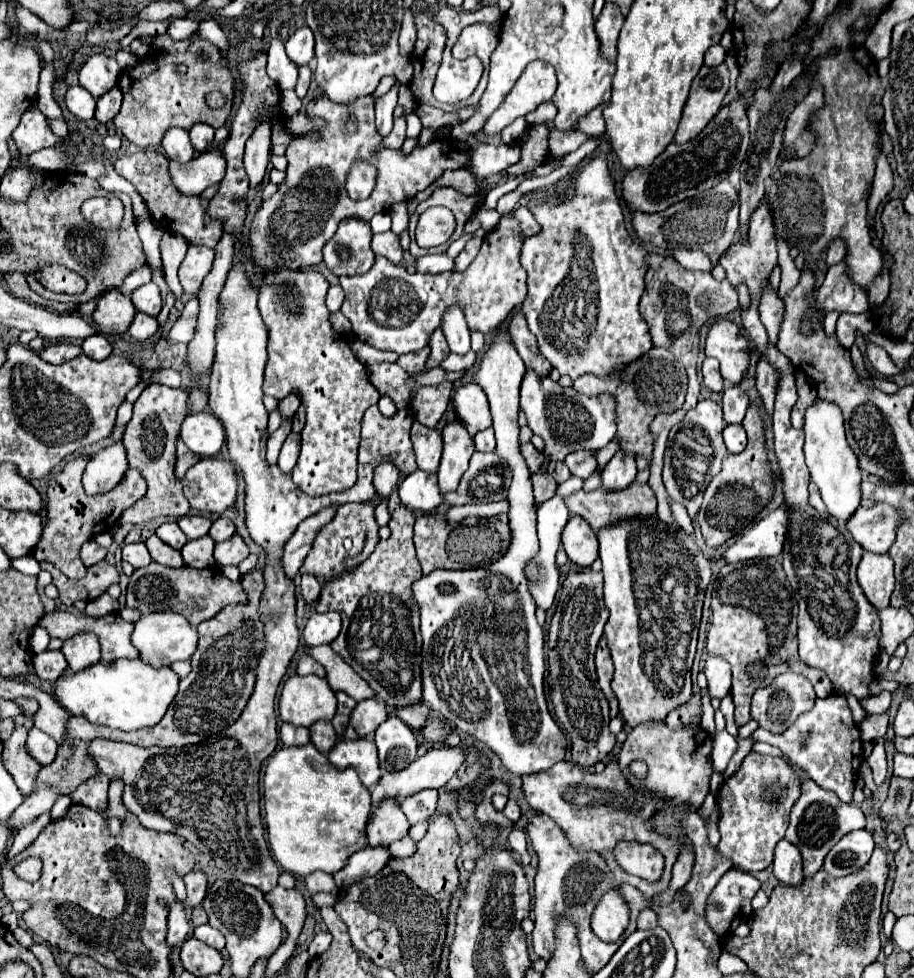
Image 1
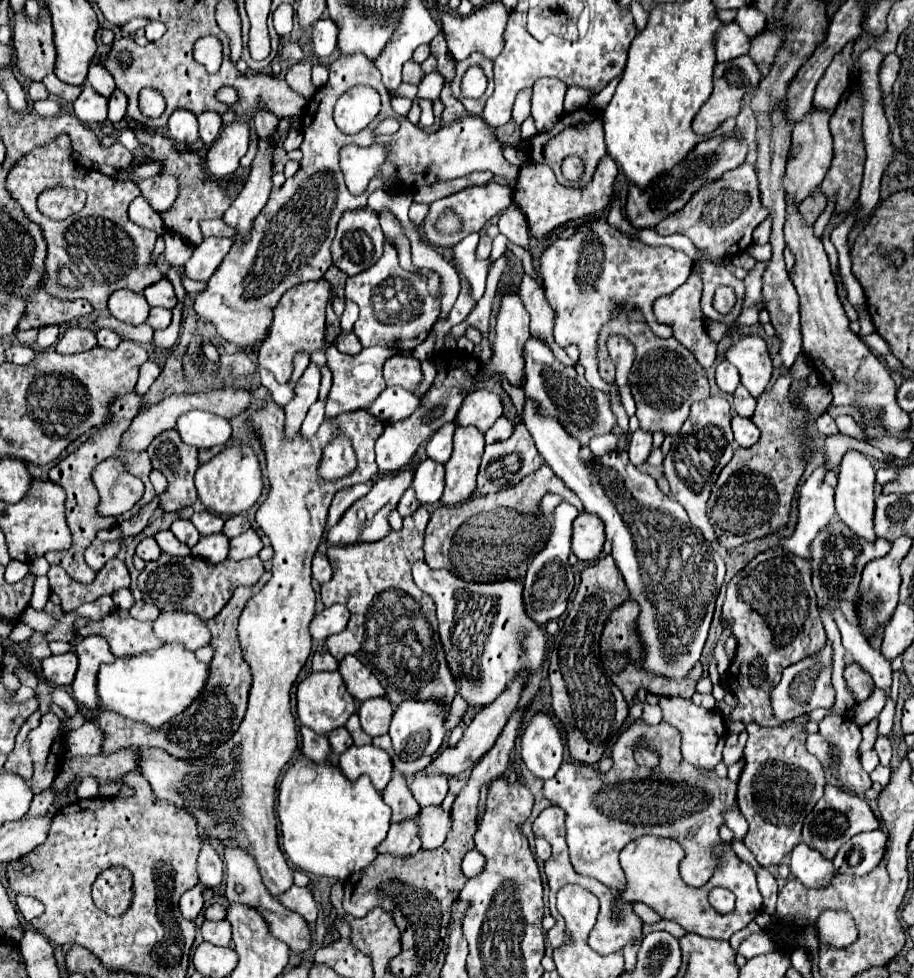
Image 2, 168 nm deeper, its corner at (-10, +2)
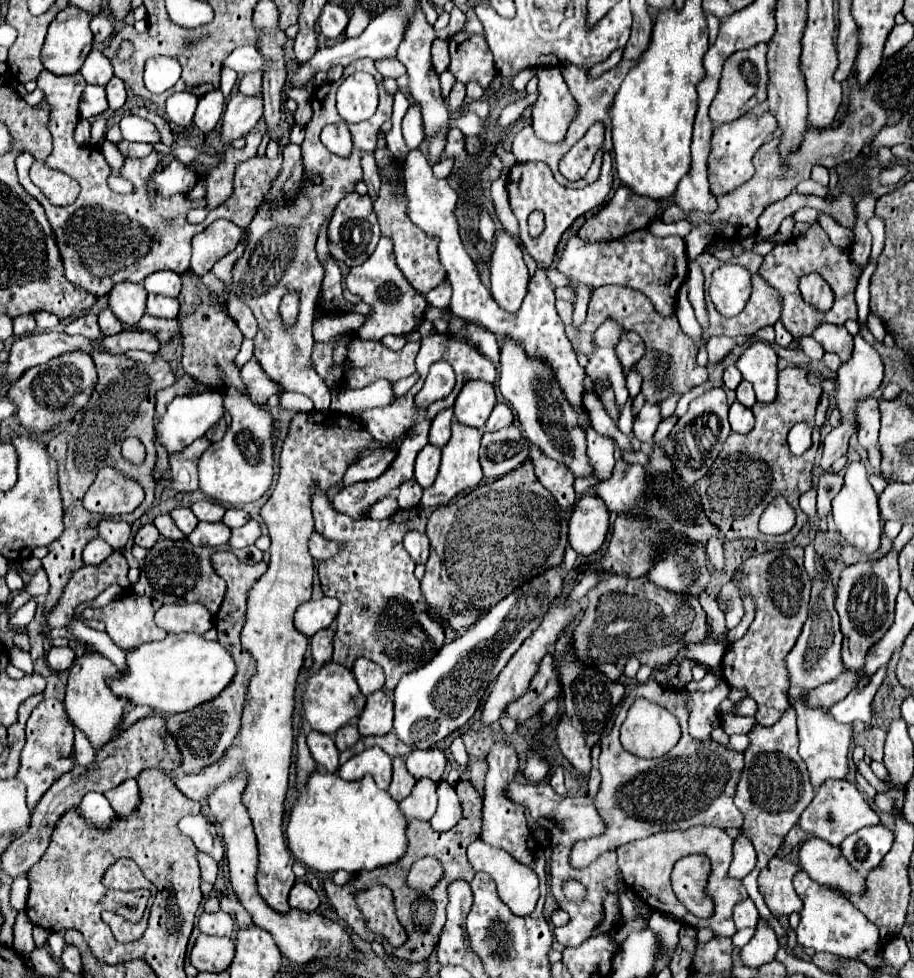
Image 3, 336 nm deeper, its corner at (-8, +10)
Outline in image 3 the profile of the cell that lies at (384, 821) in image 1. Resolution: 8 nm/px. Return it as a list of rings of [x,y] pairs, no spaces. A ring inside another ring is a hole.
[[[393,758],[393,780],[391,780],[389,788],[387,788],[387,794],[393,796],[393,800],[401,802],[411,794],[415,782],[417,780],[413,780],[413,776],[409,776],[403,758]]]

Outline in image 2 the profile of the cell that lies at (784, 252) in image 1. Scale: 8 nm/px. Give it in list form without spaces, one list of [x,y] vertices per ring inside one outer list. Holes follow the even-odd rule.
[[[813,192],[809,198],[805,198],[799,206],[799,212],[808,224],[814,224],[819,215],[825,210],[827,198],[823,198],[821,192]]]

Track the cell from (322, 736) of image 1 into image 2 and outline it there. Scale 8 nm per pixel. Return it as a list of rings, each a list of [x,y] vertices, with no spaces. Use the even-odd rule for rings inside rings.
[[[337,728],[335,732],[329,734],[329,744],[335,754],[341,754],[343,750],[347,750],[353,744],[353,740],[351,740],[351,734],[347,732],[347,728]]]

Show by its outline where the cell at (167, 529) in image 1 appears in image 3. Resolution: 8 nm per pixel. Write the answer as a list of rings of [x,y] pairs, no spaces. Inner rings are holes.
[[[175,508],[175,510],[171,512],[171,518],[173,518],[175,526],[177,526],[185,536],[189,536],[189,534],[195,530],[197,522],[199,522],[199,520],[193,516],[191,508]]]

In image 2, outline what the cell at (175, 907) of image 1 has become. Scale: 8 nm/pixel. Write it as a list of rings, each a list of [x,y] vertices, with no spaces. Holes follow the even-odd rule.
[[[199,882],[197,886],[193,886],[189,892],[185,892],[185,894],[181,896],[179,908],[181,908],[183,918],[187,918],[187,920],[195,920],[195,918],[197,918],[197,914],[199,914],[201,908],[203,908],[203,894],[201,894],[203,890],[207,890],[207,886]]]

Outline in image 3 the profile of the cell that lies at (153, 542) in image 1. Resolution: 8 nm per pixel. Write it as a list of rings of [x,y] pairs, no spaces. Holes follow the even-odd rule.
[[[169,514],[157,516],[157,518],[153,520],[153,524],[155,524],[155,528],[159,530],[159,534],[165,536],[165,538],[169,538],[169,540],[183,540],[183,538],[185,538],[185,534],[173,524],[173,520],[171,520]]]

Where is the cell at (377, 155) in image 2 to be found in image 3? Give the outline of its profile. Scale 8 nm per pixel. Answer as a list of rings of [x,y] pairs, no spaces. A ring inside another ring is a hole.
[[[339,122],[339,124],[329,124],[323,128],[321,132],[321,142],[337,156],[343,156],[347,158],[351,154],[351,132],[347,128],[345,122]]]

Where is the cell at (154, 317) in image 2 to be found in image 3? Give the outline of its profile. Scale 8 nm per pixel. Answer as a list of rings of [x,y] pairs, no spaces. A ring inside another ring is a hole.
[[[149,294],[149,298],[147,298],[147,314],[155,316],[155,318],[171,320],[171,318],[177,318],[177,312],[179,312],[177,298]]]

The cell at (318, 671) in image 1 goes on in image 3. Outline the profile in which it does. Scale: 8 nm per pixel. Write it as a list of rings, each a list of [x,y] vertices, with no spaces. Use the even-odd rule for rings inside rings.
[[[325,628],[325,630],[317,632],[311,638],[311,654],[313,654],[315,664],[321,666],[321,664],[331,660],[331,654],[333,654],[333,634],[335,634],[335,628]]]

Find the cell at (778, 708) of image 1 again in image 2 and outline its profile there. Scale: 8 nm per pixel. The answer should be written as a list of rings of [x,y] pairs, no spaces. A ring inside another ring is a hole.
[[[827,640],[827,644],[819,650],[819,654],[815,654],[803,662],[795,662],[793,666],[787,666],[783,670],[781,682],[771,692],[773,712],[781,722],[787,722],[787,720],[799,716],[801,712],[811,712],[815,708],[831,708],[833,706],[835,690],[831,686],[831,664],[833,664],[831,656],[833,656],[833,646]]]

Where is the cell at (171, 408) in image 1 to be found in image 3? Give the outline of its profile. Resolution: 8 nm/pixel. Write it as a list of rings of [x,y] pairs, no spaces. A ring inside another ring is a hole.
[[[203,436],[201,440],[195,440],[185,450],[169,456],[169,464],[171,464],[169,478],[171,478],[171,490],[175,494],[197,490],[197,462],[201,454],[209,448],[209,444],[211,442]]]

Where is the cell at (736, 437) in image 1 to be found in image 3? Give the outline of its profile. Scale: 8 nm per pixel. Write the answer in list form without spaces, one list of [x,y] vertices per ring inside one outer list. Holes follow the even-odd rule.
[[[733,402],[731,408],[729,408],[729,424],[731,424],[731,430],[733,430],[733,432],[747,434],[747,432],[751,432],[753,426],[755,426],[753,412],[751,412],[749,408],[745,408],[743,404]]]

